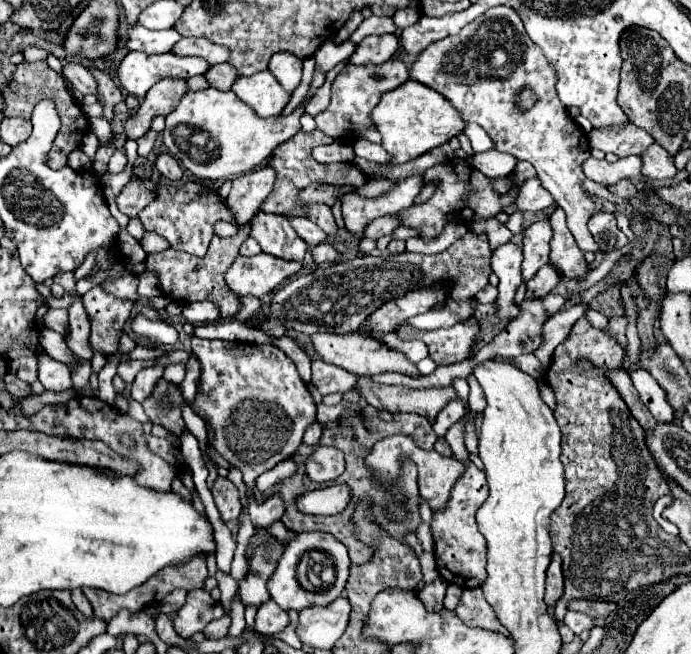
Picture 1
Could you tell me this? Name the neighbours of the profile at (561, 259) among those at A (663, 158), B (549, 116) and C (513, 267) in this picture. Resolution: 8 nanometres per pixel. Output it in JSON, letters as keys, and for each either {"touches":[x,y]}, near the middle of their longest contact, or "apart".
{"A":"apart","B":{"touches":[570,229]},"C":"apart"}

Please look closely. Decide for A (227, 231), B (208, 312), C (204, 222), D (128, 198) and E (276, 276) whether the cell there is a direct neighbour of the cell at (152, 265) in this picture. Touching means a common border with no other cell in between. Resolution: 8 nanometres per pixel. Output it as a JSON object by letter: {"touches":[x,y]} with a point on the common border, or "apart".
{"A":{"touches":[228,237]},"B":{"touches":[208,301]},"C":{"touches":[191,253]},"D":"apart","E":{"touches":[226,280]}}

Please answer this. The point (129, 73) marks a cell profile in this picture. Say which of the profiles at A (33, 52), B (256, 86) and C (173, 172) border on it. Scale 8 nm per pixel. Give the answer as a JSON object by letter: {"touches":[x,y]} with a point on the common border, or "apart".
{"A":"apart","B":"apart","C":"apart"}

